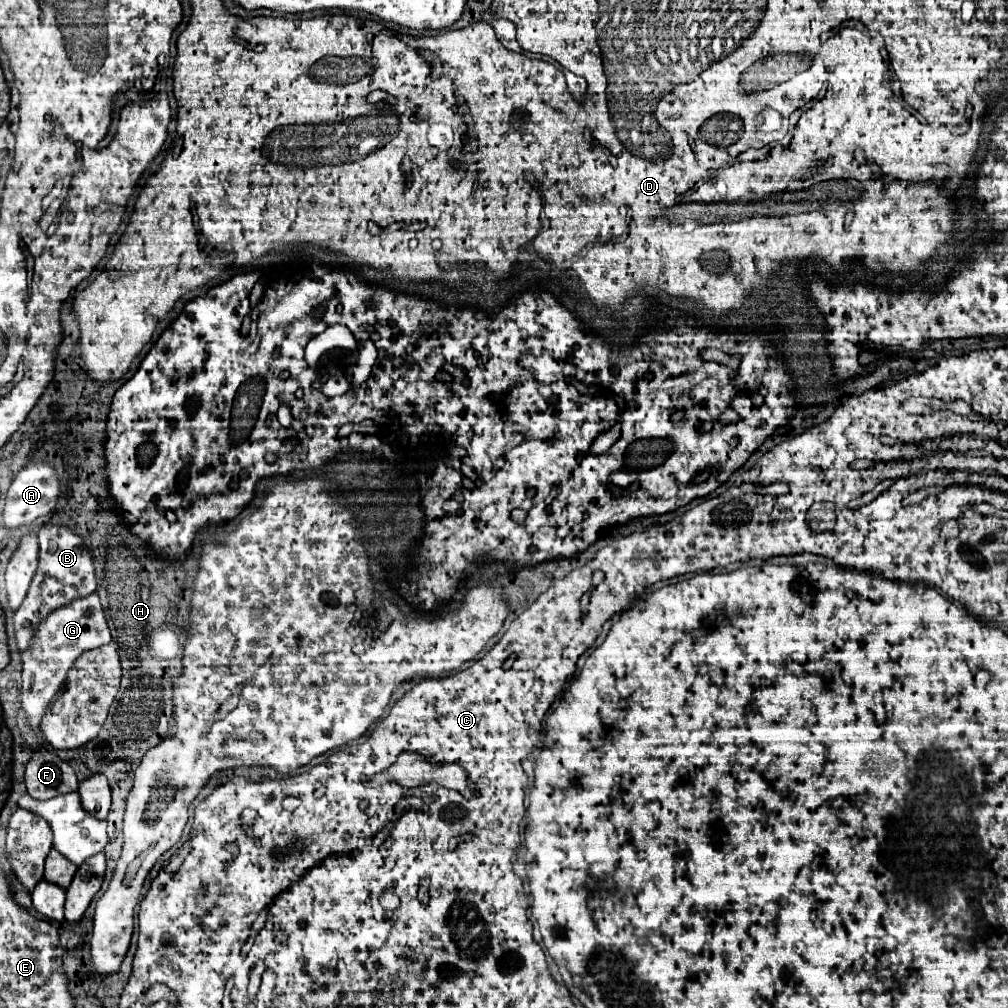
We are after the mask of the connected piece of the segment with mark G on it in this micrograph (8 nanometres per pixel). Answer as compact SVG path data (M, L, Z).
M96 591L82 599L70 601L66 607L58 607L46 619L42 619L42 623L34 631L34 639L30 647L26 649L26 655L22 655L24 671L22 671L20 697L22 697L22 709L26 711L26 717L28 717L28 725L34 731L40 731L38 727L40 727L44 709L48 707L52 697L58 693L58 689L66 681L66 673L76 661L76 657L80 657L84 651L90 651L94 647L108 643L110 639L112 639L110 629L106 625L104 609L100 605L100 597Z

